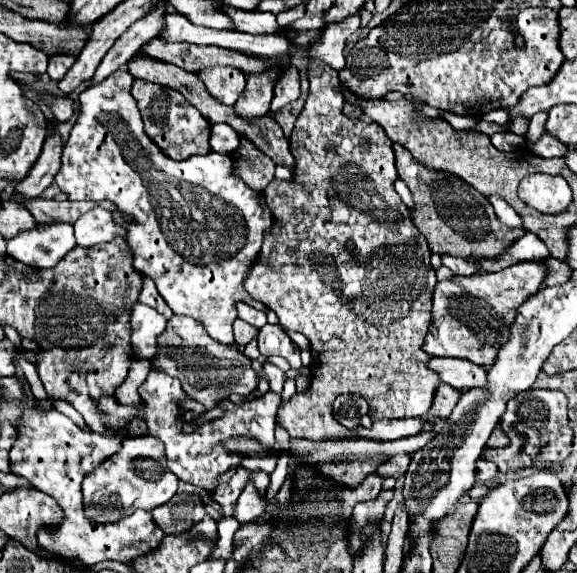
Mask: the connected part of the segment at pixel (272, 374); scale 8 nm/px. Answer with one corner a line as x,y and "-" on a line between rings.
265,362
265,364
263,364
263,374
267,376
269,386
271,386
271,390
273,390
273,392
281,392
281,390
283,390
283,384
285,384
285,374
283,374
277,366
273,366
273,364

